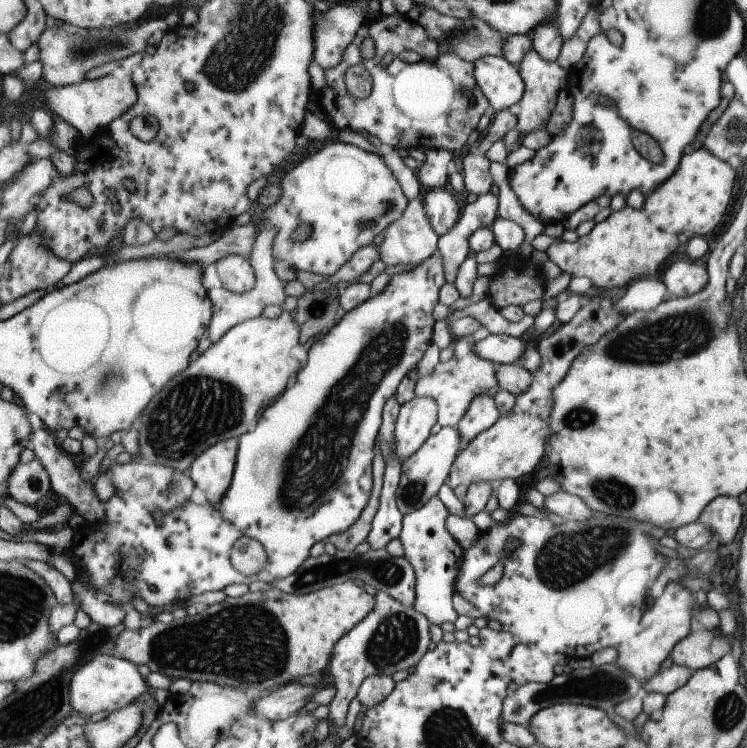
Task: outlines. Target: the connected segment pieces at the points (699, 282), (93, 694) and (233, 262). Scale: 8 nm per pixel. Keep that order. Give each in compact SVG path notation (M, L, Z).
M676 260L664 272L662 281L672 297L684 298L700 292L708 282L709 274L705 265L694 261Z
M99 654L74 672L70 686L70 704L74 712L89 718L98 712L114 712L134 703L148 690L146 672L140 666L115 655Z
M228 255L216 263L216 272L222 287L233 293L245 293L254 288L255 272L249 259Z

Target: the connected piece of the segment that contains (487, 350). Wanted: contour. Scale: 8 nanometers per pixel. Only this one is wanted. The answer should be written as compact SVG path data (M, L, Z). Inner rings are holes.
M490 334L474 343L474 352L484 360L496 365L518 362L524 354L528 340L525 337L514 338L502 334Z

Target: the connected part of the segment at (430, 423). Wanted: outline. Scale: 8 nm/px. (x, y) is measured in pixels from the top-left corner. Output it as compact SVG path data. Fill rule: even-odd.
M415 396L402 404L394 430L394 454L404 461L431 435L434 424L438 422L438 404L434 398Z

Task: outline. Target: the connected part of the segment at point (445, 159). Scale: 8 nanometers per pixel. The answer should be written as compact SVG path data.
M432 148L425 152L425 162L416 173L420 184L428 190L449 187L448 164L457 155L444 148Z

